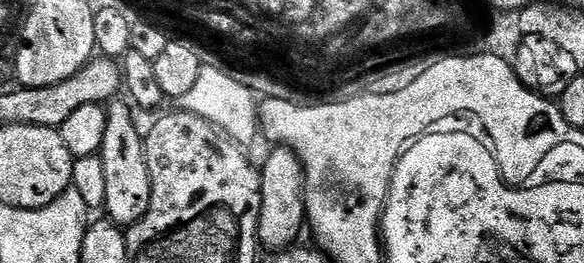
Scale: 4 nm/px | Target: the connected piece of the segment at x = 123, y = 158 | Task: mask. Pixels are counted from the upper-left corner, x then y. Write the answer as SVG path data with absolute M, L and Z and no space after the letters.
M121 100L114 101L107 110L107 132L103 136L103 144L99 155L105 173L105 205L103 214L108 221L122 228L128 228L143 220L147 216L147 208L151 208L151 188L153 181L147 168L145 159L145 140L142 131L137 131L137 122L133 114L121 103Z

